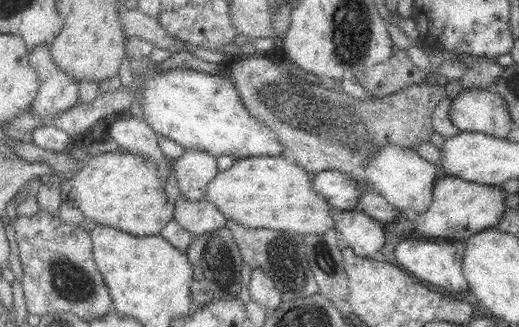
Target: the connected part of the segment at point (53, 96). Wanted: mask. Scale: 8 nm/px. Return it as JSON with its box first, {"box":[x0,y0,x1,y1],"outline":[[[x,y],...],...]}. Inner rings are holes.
{"box":[31,43,82,124],"outline":[[[53,43],[32,50],[31,59],[43,77],[42,88],[32,111],[42,117],[45,124],[49,124],[55,116],[70,111],[82,102],[81,80],[58,64],[53,53]]]}

